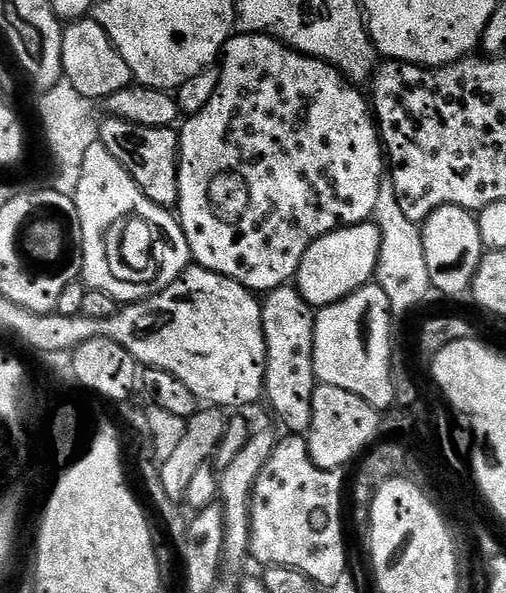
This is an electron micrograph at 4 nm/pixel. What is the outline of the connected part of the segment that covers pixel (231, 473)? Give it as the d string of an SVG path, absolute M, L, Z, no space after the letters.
M267 419L249 420L250 432L246 442L236 452L234 460L225 464L218 475L218 499L225 527L224 551L227 556L242 554L245 556L250 549L250 490L254 486L259 469L262 468L262 462L274 451L276 442L276 435L269 431L271 420Z

